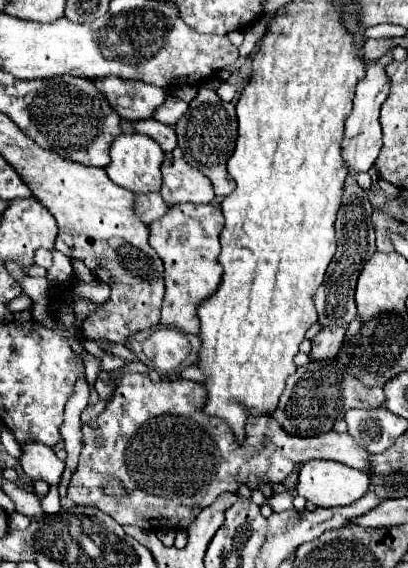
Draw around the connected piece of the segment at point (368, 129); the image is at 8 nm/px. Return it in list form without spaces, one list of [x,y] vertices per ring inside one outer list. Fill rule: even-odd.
[[[371,62],[365,66],[365,76],[357,82],[357,94],[353,102],[353,112],[345,122],[345,138],[343,138],[343,154],[345,154],[345,164],[349,170],[363,170],[367,172],[373,162],[379,156],[379,150],[383,146],[383,136],[381,136],[381,126],[379,126],[379,108],[389,96],[391,82],[387,78],[385,66],[379,62]]]

